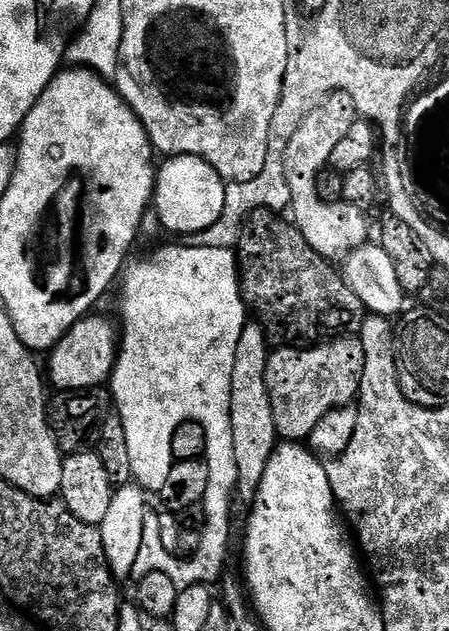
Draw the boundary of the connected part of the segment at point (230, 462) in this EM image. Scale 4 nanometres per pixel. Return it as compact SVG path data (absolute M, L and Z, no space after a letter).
M186 244L176 250L163 246L148 258L133 262L126 267L121 278L123 299L119 302L119 310L123 313L123 326L121 322L115 371L109 379L113 406L125 428L131 477L146 493L158 494L165 488L175 463L172 456L173 433L185 422L201 422L205 428L206 444L203 459L209 464L209 479L201 503L206 514L205 532L202 533L201 544L192 553L193 558L177 560L177 556L163 546L162 533L148 532L142 537L132 577L138 580L162 573L169 576L179 589L212 585L226 569L225 560L231 540L231 502L234 503L239 482L231 414L233 360L237 360L237 340L241 340L241 332L249 321L247 304L239 290L239 259L234 249Z

